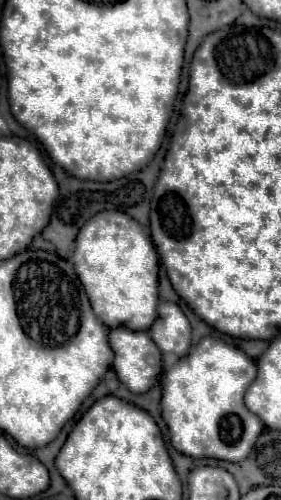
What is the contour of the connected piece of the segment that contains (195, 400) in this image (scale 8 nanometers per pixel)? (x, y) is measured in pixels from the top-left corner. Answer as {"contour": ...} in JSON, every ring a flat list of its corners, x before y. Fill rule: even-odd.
{"contour":[[202,337,198,345,190,351,190,355,182,357,172,369,164,373,162,379,162,417,170,429,170,441,174,449,188,457,212,457,222,461,244,461,256,443,258,435,264,431,264,425,260,417,256,417,252,411,244,405,244,391,248,385,256,379,256,363,238,347,226,345,220,339,214,337]]}

